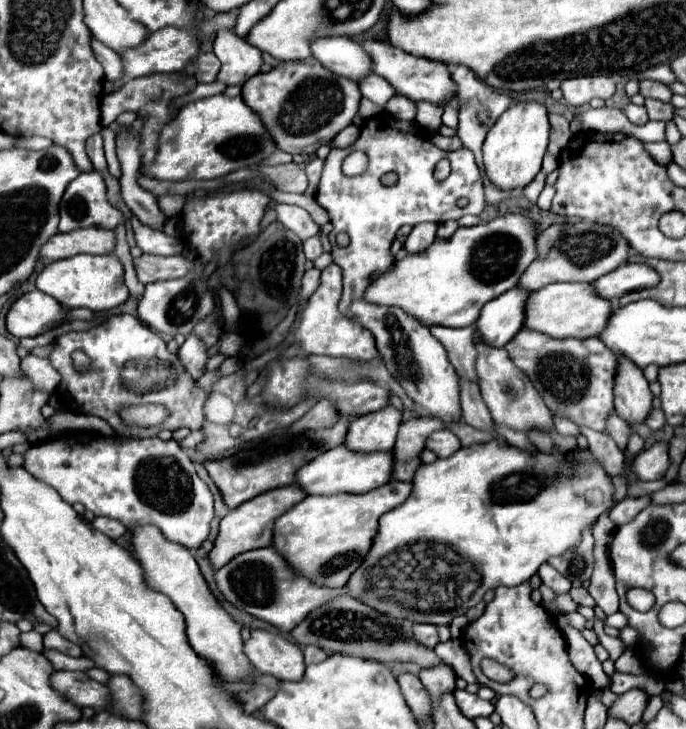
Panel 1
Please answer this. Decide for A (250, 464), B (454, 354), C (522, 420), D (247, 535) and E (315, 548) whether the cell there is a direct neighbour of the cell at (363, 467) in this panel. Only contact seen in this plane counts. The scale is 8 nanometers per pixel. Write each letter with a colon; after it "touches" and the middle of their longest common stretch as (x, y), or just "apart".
A: touches (314, 458)
B: apart
C: apart
D: touches (302, 488)
E: touches (348, 492)

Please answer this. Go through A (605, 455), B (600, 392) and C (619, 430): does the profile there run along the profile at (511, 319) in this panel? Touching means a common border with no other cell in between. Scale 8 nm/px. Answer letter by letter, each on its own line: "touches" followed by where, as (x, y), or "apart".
A: apart
B: touches (513, 337)
C: apart

